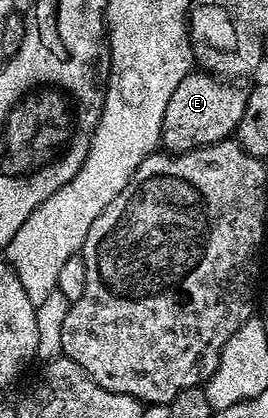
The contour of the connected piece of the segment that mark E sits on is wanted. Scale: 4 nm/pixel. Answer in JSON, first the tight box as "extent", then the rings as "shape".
{"extent":[160,69,248,153],"shape":[[[193,69],[189,75],[182,77],[178,89],[170,96],[170,105],[166,105],[166,117],[162,117],[162,133],[160,141],[163,150],[168,153],[193,151],[211,143],[221,143],[235,132],[238,121],[242,121],[242,113],[246,110],[248,91],[232,81],[225,81],[217,76],[209,75],[203,69]]]}

